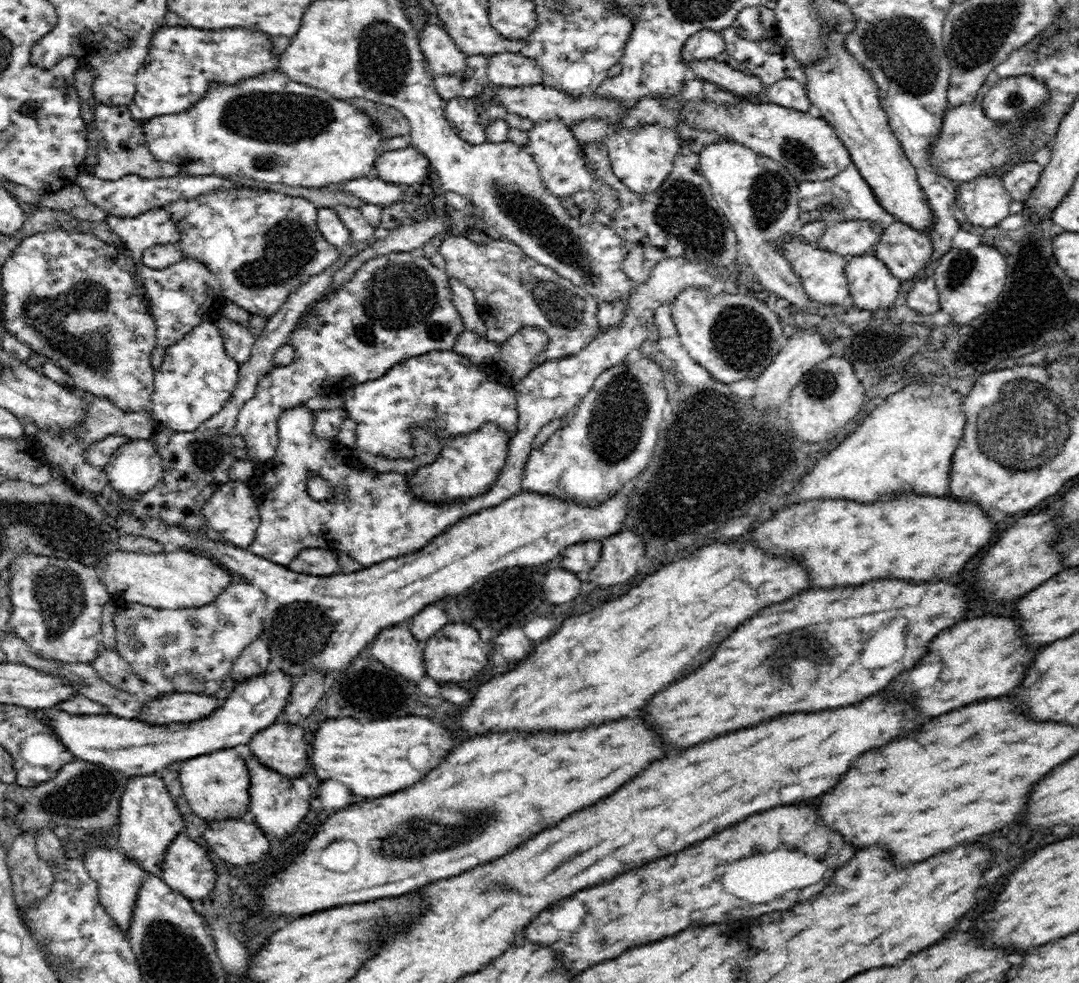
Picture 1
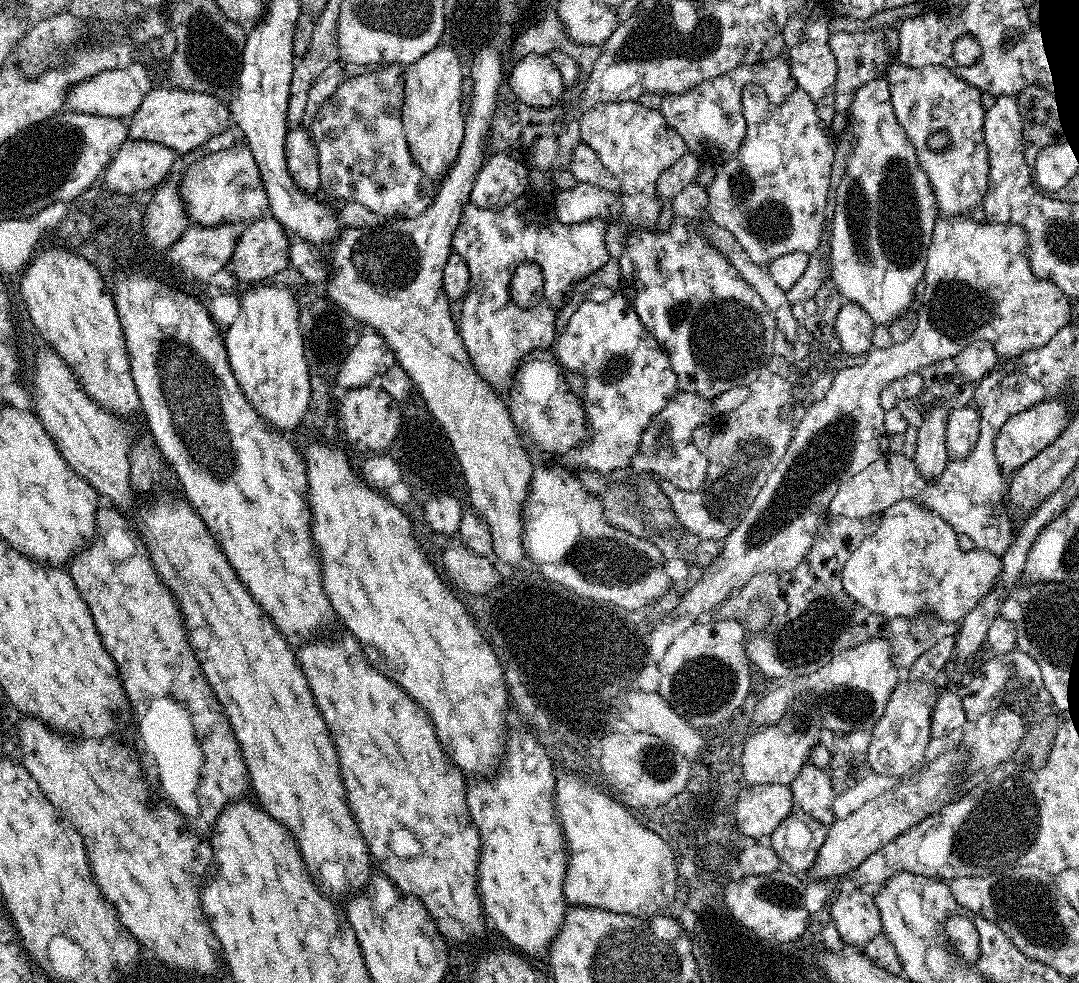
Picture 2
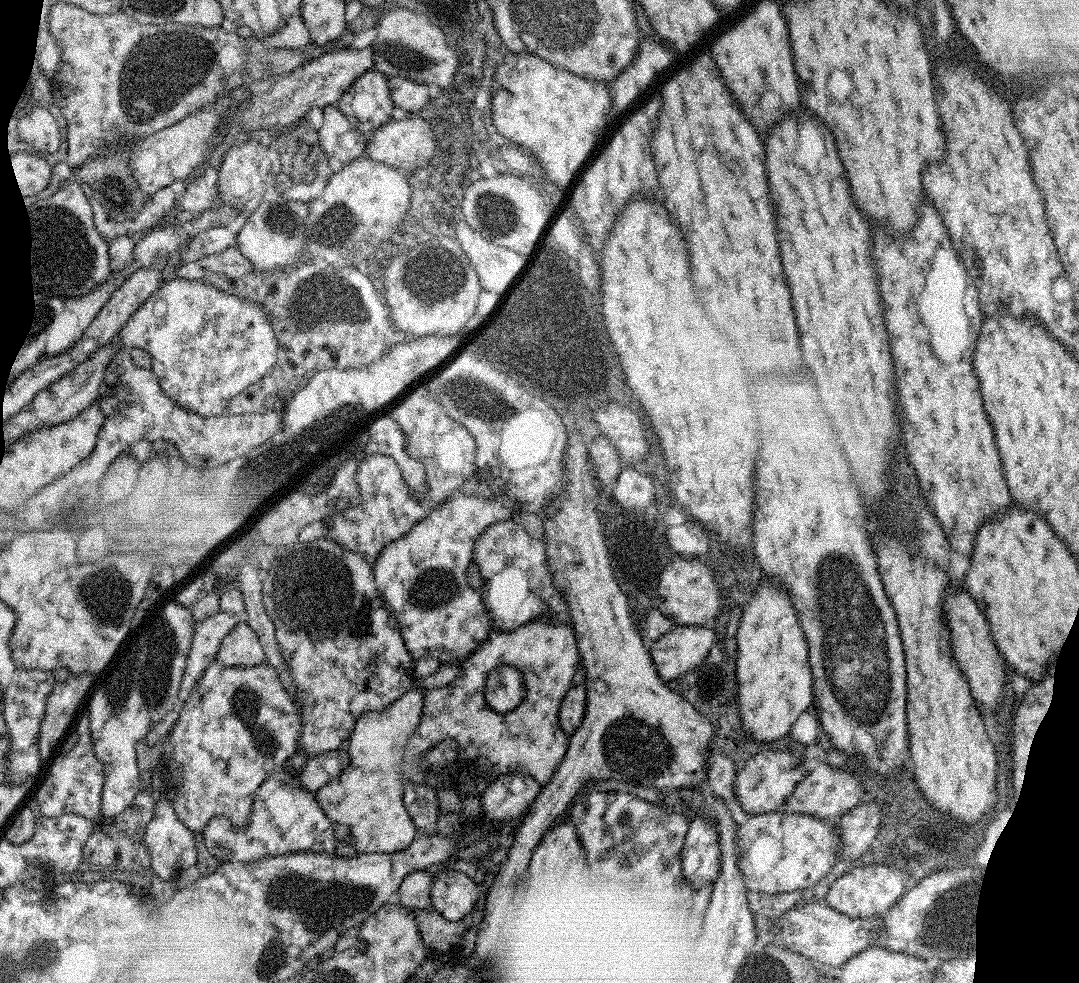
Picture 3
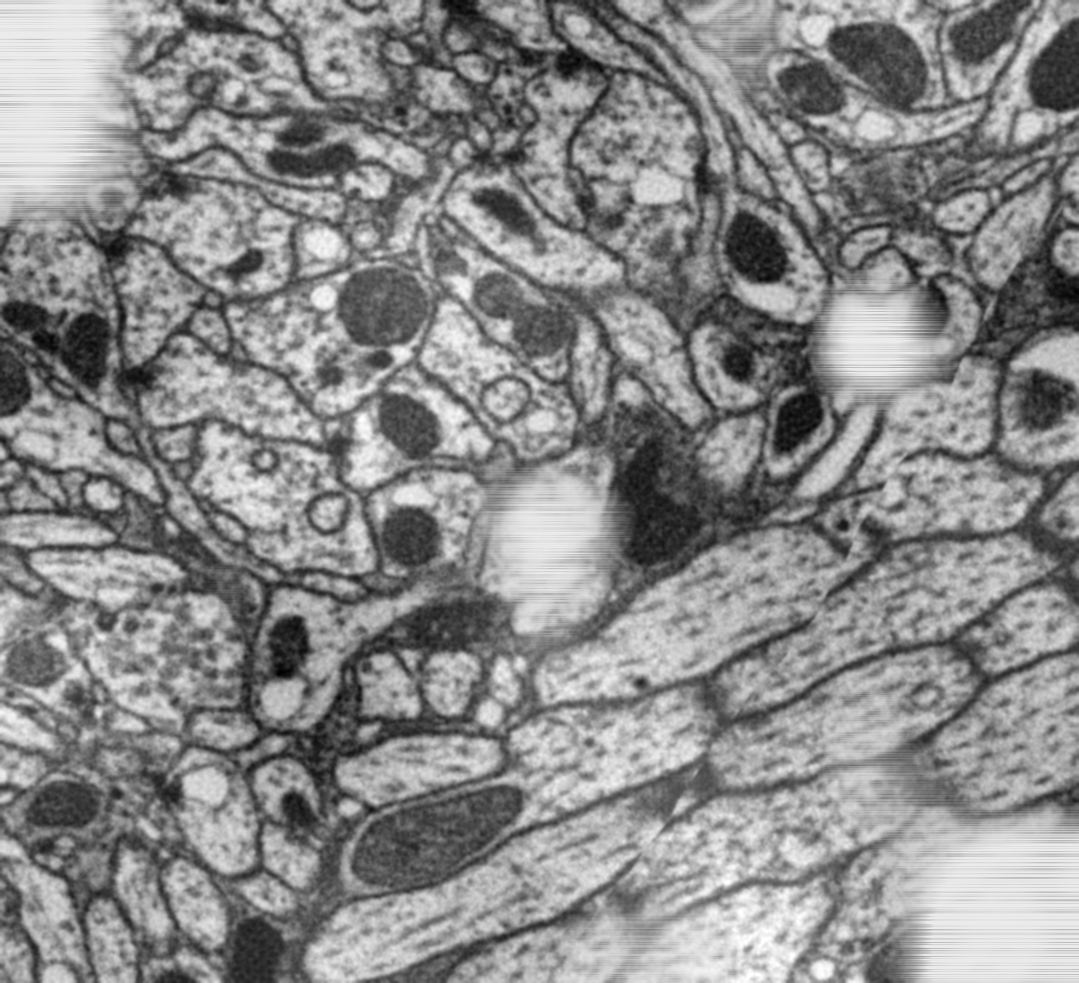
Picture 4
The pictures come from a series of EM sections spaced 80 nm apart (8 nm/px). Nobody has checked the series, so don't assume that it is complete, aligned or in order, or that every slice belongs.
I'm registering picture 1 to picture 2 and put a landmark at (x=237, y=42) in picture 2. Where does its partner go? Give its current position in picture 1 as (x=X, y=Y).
(x=73, y=767)

